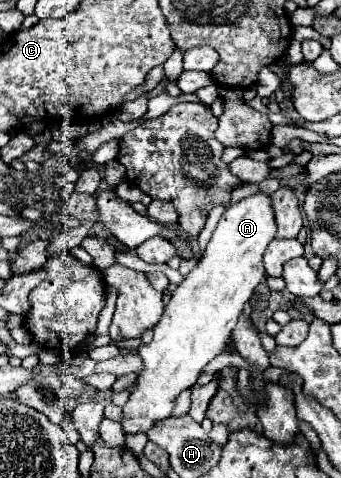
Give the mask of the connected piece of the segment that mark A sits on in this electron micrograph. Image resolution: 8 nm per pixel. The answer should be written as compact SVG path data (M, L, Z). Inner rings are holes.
M266 192L252 194L240 202L234 202L226 208L222 214L202 258L196 270L192 270L184 282L172 292L170 304L164 308L164 314L160 322L154 326L154 340L150 344L142 344L138 348L138 354L144 360L144 372L138 376L136 390L130 394L130 400L124 406L124 418L122 418L122 430L124 432L148 432L156 420L172 416L174 398L190 388L196 378L200 376L202 368L224 350L226 340L230 338L234 326L238 324L238 318L246 306L246 302L252 298L256 286L264 280L266 270L262 262L262 254L268 246L268 242L276 236L276 220L272 210L272 198Z

